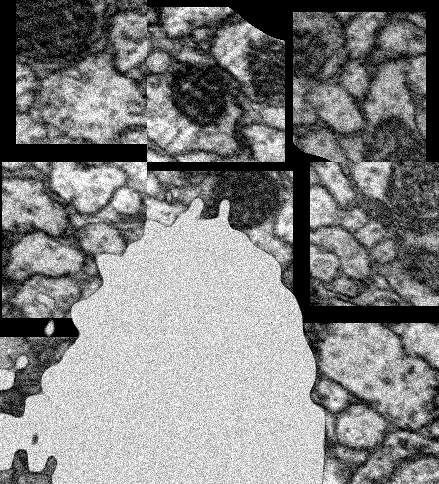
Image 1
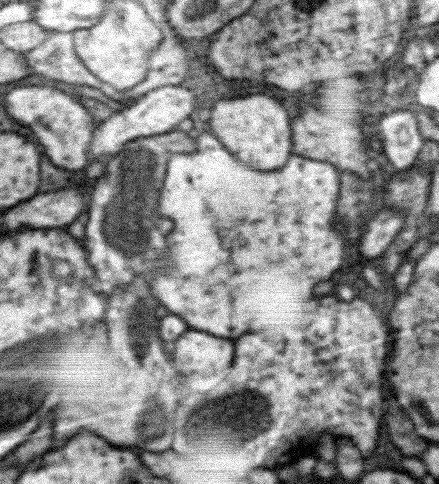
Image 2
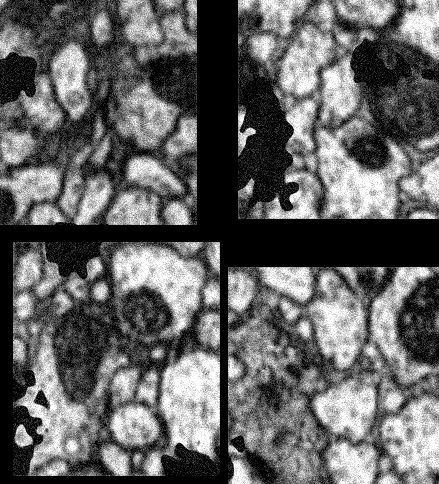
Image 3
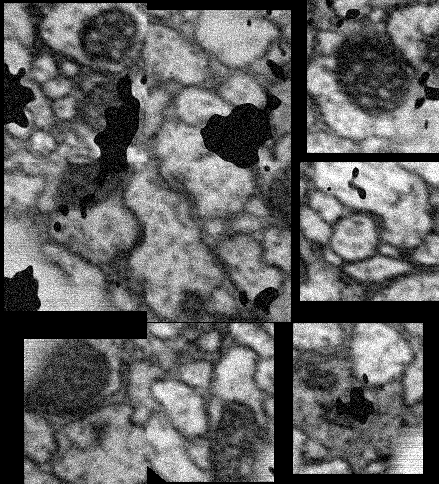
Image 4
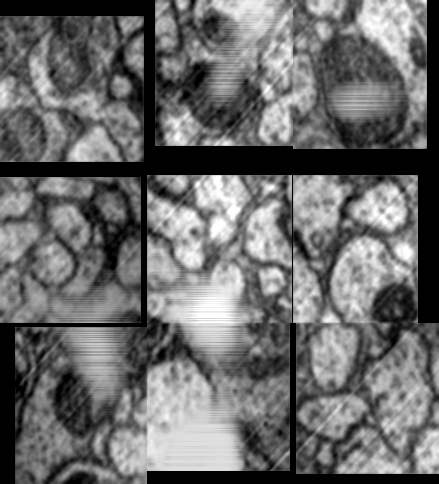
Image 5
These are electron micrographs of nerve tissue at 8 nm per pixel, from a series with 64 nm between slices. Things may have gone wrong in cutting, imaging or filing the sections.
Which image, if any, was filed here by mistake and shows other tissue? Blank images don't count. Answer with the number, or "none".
2

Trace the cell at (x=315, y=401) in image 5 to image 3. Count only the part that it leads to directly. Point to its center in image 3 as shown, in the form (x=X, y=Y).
(x=354, y=467)

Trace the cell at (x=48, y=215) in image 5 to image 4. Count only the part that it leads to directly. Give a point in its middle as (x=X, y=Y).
(x=244, y=332)

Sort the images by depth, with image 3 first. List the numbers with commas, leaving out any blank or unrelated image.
3, 4, 1, 5

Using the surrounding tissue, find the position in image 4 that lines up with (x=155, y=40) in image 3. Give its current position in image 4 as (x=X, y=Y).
(x=40, y=183)

